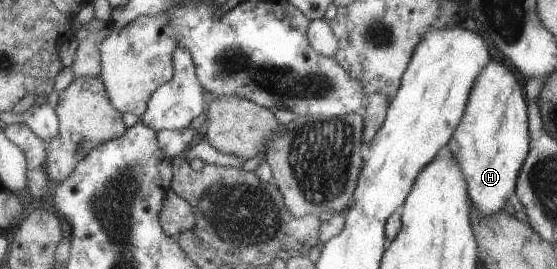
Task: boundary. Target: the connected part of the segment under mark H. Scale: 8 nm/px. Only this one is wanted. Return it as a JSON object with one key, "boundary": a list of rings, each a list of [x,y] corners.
{"boundary":[[[489,60],[475,78],[462,118],[445,144],[446,152],[461,164],[477,216],[490,217],[498,213],[507,200],[514,201],[510,196],[514,194],[519,170],[530,148],[528,118],[523,92],[515,76],[500,61]]]}

